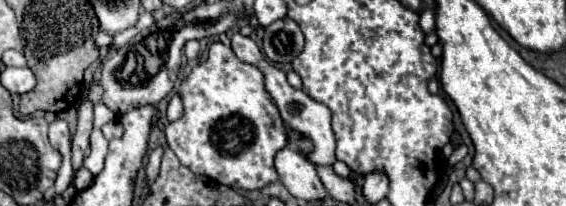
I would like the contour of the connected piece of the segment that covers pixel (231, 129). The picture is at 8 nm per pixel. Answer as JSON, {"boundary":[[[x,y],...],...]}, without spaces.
{"boundary":[[[213,42],[209,46],[207,60],[197,64],[181,82],[179,94],[183,98],[185,112],[179,120],[165,128],[165,138],[183,166],[235,190],[261,190],[277,182],[279,176],[275,170],[275,154],[287,144],[287,126],[281,120],[273,98],[265,90],[265,74],[257,66],[239,60],[231,46]]]}

